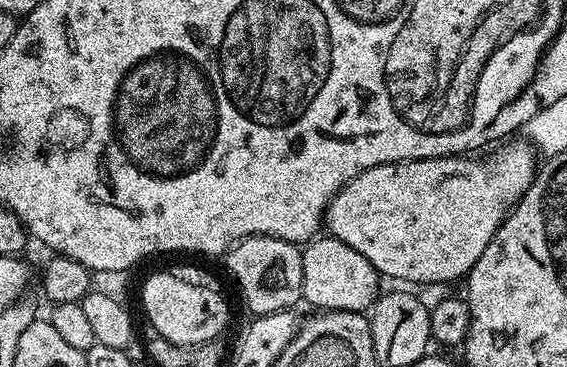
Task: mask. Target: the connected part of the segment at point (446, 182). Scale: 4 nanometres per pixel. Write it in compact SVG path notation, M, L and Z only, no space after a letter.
M507 141L507 146L499 145L495 154L487 156L483 162L477 162L474 156L451 156L448 158L421 158L415 162L385 162L376 168L368 168L364 172L360 172L360 176L356 176L350 181L337 196L326 205L326 213L324 215L324 226L329 237L340 240L344 244L348 244L348 248L356 248L356 252L360 252L360 256L364 256L364 260L368 260L383 279L399 278L399 283L410 284L406 282L454 282L465 279L471 268L476 264L476 260L480 260L480 256L484 252L484 248L492 240L492 236L497 232L498 227L502 225L503 218L506 217L508 211L517 203L518 199L525 194L526 189L530 187L534 181L536 173L536 162L534 166L535 151L532 149L529 141L522 142Z

